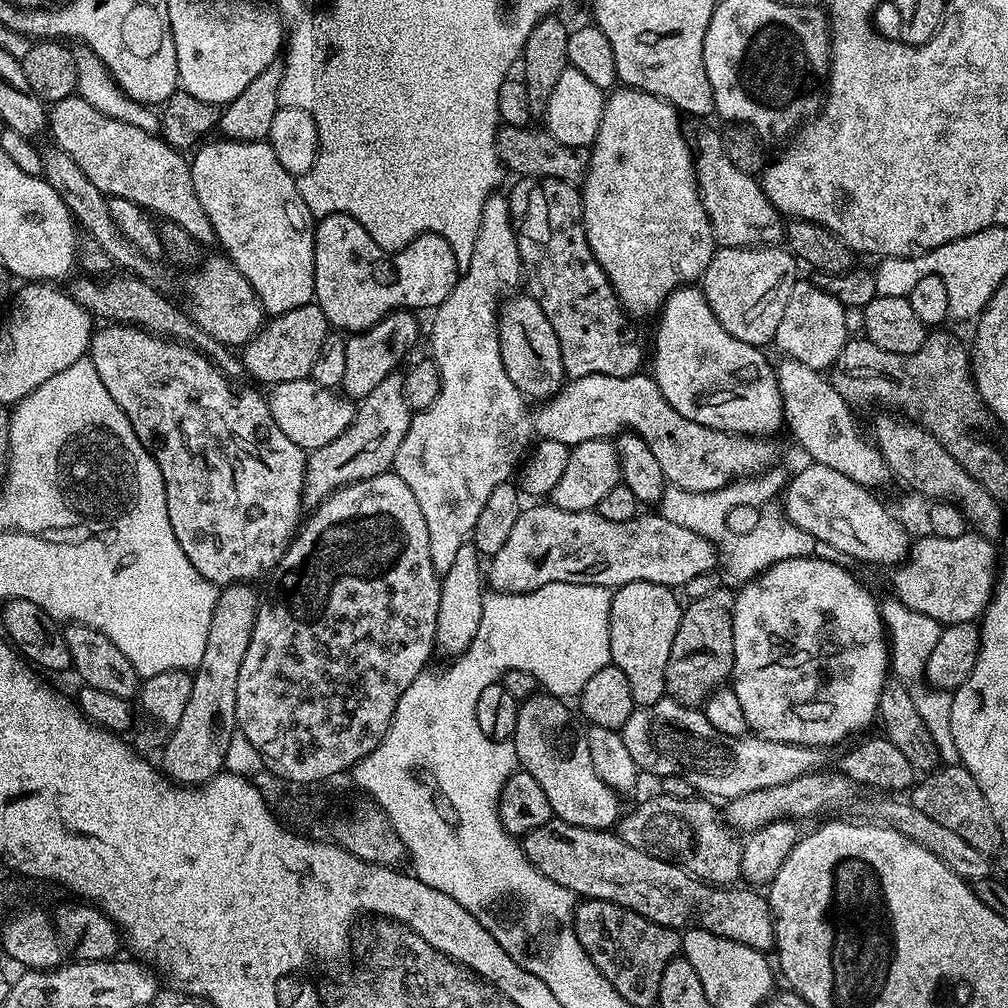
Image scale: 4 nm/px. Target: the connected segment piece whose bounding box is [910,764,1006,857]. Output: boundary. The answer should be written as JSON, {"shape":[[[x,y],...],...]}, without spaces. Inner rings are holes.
{"shape":[[[949,764],[937,767],[929,771],[925,778],[917,779],[910,789],[910,802],[922,814],[927,814],[929,818],[934,818],[934,822],[939,822],[941,826],[947,826],[953,834],[959,836],[970,846],[982,850],[982,854],[991,857],[1005,847],[1006,841],[1002,838],[1002,830],[998,822],[994,822],[994,814],[990,814],[990,806],[978,790],[978,782],[960,764]]]}

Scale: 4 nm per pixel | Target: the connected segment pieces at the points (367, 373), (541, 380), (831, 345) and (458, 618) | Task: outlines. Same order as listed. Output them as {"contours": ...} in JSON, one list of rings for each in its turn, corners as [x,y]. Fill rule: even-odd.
{"contours":[[[[408,310],[391,312],[366,331],[349,335],[345,339],[346,366],[343,367],[339,385],[343,395],[356,402],[363,400],[366,394],[370,394],[370,390],[374,390],[374,386],[378,386],[378,382],[382,382],[382,378],[393,375],[399,369],[396,367],[409,359],[408,351],[415,346],[420,336],[420,324],[412,316],[415,315]]],[[[530,294],[523,295],[508,298],[513,300],[505,299],[498,309],[502,366],[506,366],[506,374],[521,396],[533,396],[536,402],[543,402],[549,396],[555,396],[565,383],[562,350],[558,346],[558,334],[554,334],[554,326],[550,326],[546,314],[542,314],[542,306],[538,306]]],[[[797,279],[794,290],[790,290],[786,310],[782,313],[782,323],[778,326],[774,341],[775,347],[780,347],[787,359],[802,362],[802,366],[828,370],[838,358],[838,354],[842,354],[849,339],[846,310],[838,302],[838,298],[830,298],[830,294],[814,286],[811,279]]],[[[469,542],[458,550],[455,561],[450,565],[450,570],[442,573],[440,581],[440,601],[438,602],[438,626],[436,627],[436,648],[444,651],[448,658],[455,658],[467,650],[470,642],[478,634],[478,622],[482,622],[482,602],[486,595],[486,572],[482,567],[482,557],[476,550],[475,544]]]]}

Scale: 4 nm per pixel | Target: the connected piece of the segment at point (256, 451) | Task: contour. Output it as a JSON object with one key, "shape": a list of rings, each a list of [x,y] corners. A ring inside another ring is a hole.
{"shape":[[[113,323],[101,332],[93,331],[87,355],[98,370],[98,378],[102,378],[102,386],[130,418],[144,449],[156,459],[164,479],[174,538],[178,538],[186,558],[194,562],[194,570],[217,586],[257,582],[267,572],[269,575],[284,557],[301,523],[306,452],[278,430],[267,399],[240,384],[244,382],[225,376],[196,348],[151,336],[135,326]]]}

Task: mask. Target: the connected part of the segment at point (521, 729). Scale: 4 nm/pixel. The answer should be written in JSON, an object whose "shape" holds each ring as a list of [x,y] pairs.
{"shape":[[[537,694],[519,701],[518,722],[514,726],[512,745],[516,747],[519,767],[538,781],[550,798],[552,815],[574,826],[611,829],[622,815],[621,797],[594,770],[585,729],[576,725],[577,717],[563,699],[551,694]]]}

